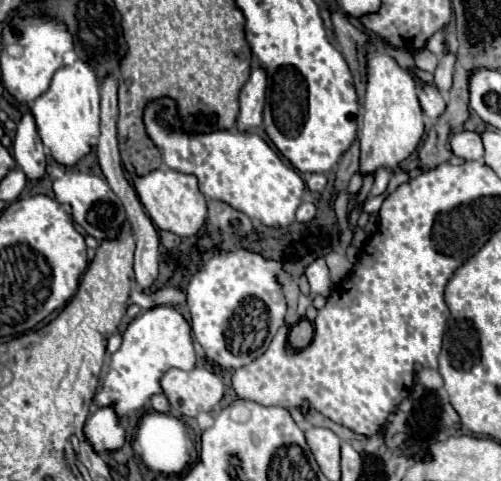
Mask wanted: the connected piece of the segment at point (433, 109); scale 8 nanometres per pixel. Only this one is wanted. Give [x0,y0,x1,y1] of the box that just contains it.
[419,84,445,120]

